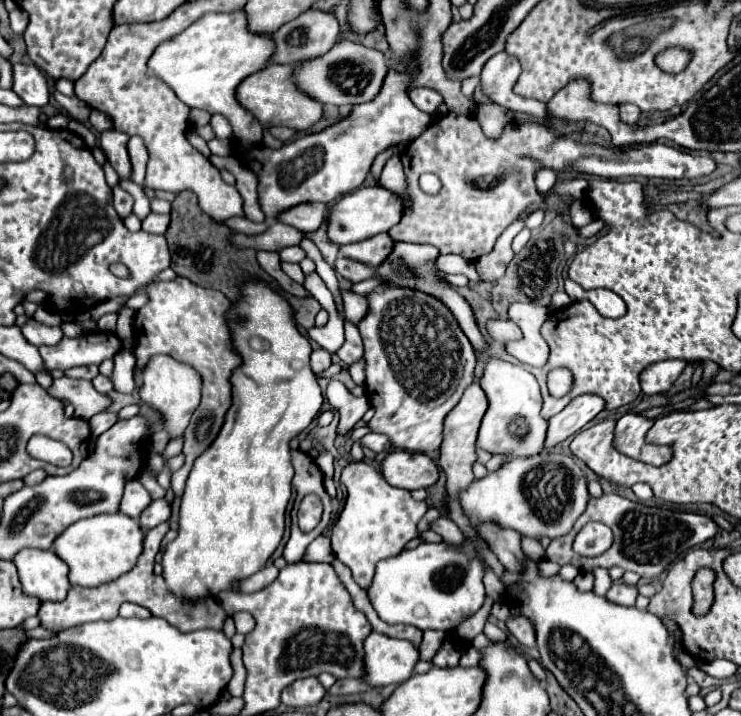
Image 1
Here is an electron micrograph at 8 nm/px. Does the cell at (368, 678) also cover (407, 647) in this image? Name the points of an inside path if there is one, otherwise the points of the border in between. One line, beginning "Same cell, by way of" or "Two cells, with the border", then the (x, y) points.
Same cell, by way of (386, 657)

